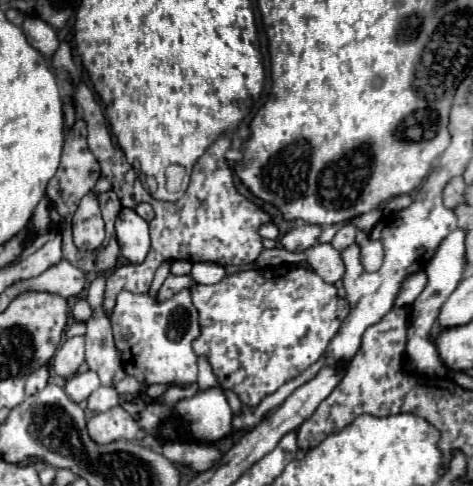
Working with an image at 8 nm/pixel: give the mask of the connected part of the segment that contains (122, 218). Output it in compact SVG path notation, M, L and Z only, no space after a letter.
M123 207L115 221L117 231L117 243L121 247L123 257L127 257L131 263L143 263L151 241L149 241L149 223L141 219L135 209Z

